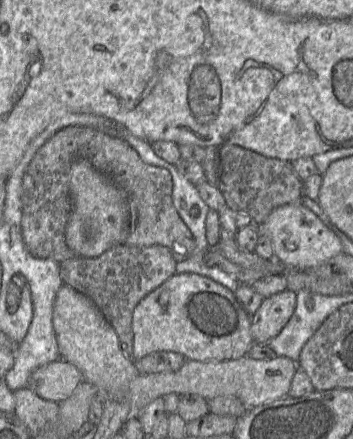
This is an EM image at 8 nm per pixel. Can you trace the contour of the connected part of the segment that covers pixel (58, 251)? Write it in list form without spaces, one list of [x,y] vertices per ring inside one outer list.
[[[74,129],[61,131],[45,142],[23,175],[21,232],[25,247],[32,256],[58,263],[76,256],[65,242],[65,229],[72,211],[70,169],[77,157],[88,159],[96,170],[126,194],[130,209],[130,233],[125,245],[161,245],[169,249],[176,262],[192,255],[195,241],[172,203],[173,182],[170,173],[142,161],[138,153],[123,140],[90,129]]]

